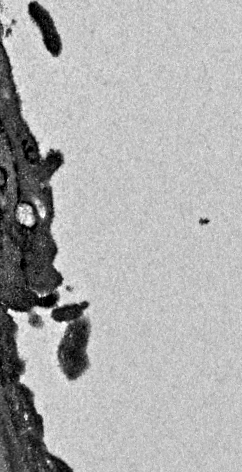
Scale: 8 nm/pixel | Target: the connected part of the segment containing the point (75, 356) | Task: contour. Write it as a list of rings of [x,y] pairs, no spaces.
[[[81,322],[73,325],[64,337],[57,352],[62,368],[70,374],[81,374],[86,368],[85,344],[88,334],[87,324]]]

